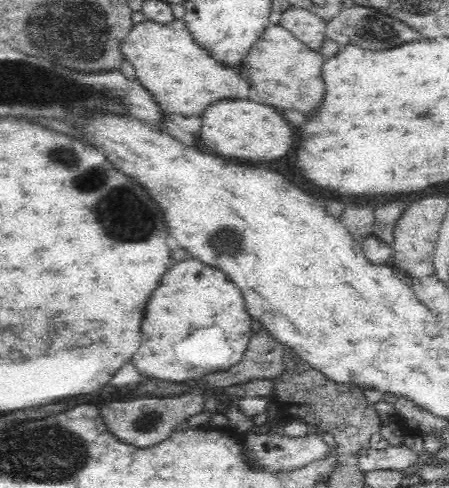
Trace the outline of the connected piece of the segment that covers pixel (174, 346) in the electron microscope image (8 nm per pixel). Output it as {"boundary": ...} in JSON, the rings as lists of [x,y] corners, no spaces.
{"boundary":[[[186,260],[170,268],[152,298],[148,298],[140,326],[142,344],[130,364],[146,378],[184,382],[234,366],[242,358],[250,337],[250,316],[244,310],[240,292],[220,272],[208,270],[202,262]]]}

